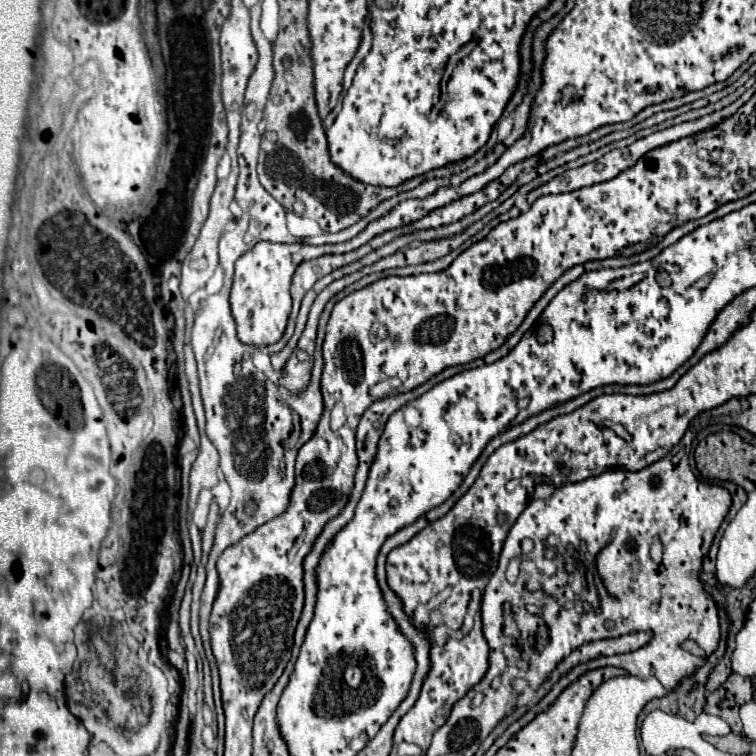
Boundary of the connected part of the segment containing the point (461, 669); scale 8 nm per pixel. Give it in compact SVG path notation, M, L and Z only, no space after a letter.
M477 622L473 626L473 630L463 636L461 640L455 640L455 638L449 638L443 646L438 646L431 643L430 654L431 656L431 668L429 668L429 674L423 682L423 688L421 688L421 694L415 702L415 706L399 720L397 728L395 728L395 736L393 736L393 742L399 744L399 742L413 742L417 744L423 752L429 748L431 744L431 736L437 728L441 728L445 724L445 720L449 718L449 712L453 708L453 704L465 696L465 692L475 686L487 672L487 666L489 666L489 646L487 646L487 640L483 638L483 632L481 632L481 622Z

